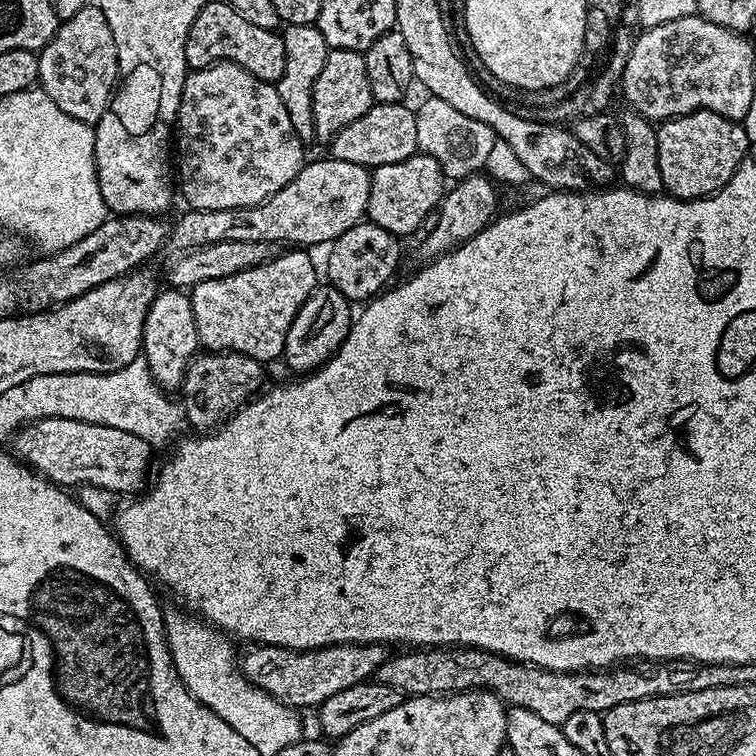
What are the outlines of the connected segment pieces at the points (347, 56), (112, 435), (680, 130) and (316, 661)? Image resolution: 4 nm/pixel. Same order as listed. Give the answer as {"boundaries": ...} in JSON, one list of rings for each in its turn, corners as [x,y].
{"boundaries":[[[[331,49],[326,58],[326,66],[322,66],[322,74],[318,74],[312,87],[316,140],[332,141],[343,128],[350,126],[350,122],[362,118],[362,114],[366,114],[366,110],[370,110],[373,103],[370,78],[366,78],[363,55],[354,50]]],[[[62,417],[25,424],[14,436],[15,455],[46,480],[71,488],[84,486],[106,489],[113,494],[134,496],[147,485],[153,447],[145,439],[118,428]]],[[[691,112],[685,116],[676,116],[665,120],[656,129],[658,142],[658,165],[662,172],[663,191],[678,200],[701,200],[703,196],[713,196],[738,170],[740,161],[750,151],[750,141],[743,123],[731,120],[722,114],[713,112]]],[[[269,644],[249,648],[252,649],[242,656],[242,671],[246,679],[254,686],[266,690],[266,694],[278,698],[278,702],[287,708],[297,710],[319,709],[326,698],[341,690],[350,690],[350,686],[371,681],[390,655],[389,649],[382,644],[335,644],[309,652]]]]}

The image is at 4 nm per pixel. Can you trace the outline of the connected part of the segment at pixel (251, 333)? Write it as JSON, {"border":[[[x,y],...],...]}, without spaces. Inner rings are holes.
{"border":[[[284,250],[267,260],[265,264],[230,274],[230,278],[218,278],[202,282],[190,290],[194,323],[197,326],[199,347],[212,354],[237,352],[261,362],[279,361],[284,354],[286,334],[303,304],[318,287],[316,264],[304,250]]]}

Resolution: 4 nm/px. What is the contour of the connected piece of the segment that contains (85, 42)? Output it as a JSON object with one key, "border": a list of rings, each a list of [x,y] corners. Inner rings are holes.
{"border":[[[99,6],[78,10],[56,29],[54,38],[38,53],[39,87],[51,98],[58,110],[66,110],[70,118],[95,126],[107,110],[118,87],[120,59],[114,46],[114,30],[106,22]]]}

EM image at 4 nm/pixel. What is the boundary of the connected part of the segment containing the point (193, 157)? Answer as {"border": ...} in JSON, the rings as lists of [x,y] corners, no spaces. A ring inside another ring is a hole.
{"border":[[[221,62],[212,64],[208,68],[197,68],[189,71],[188,77],[184,80],[182,94],[180,95],[180,109],[176,115],[174,125],[174,172],[178,177],[178,192],[184,195],[184,200],[188,203],[189,209],[201,212],[202,210],[234,210],[235,208],[249,208],[255,204],[269,200],[282,186],[299,174],[300,169],[306,163],[304,157],[305,145],[298,138],[294,130],[294,122],[290,122],[290,114],[286,114],[286,106],[282,106],[282,98],[278,94],[275,83],[267,80],[259,80],[254,74],[250,74],[242,66]]]}

